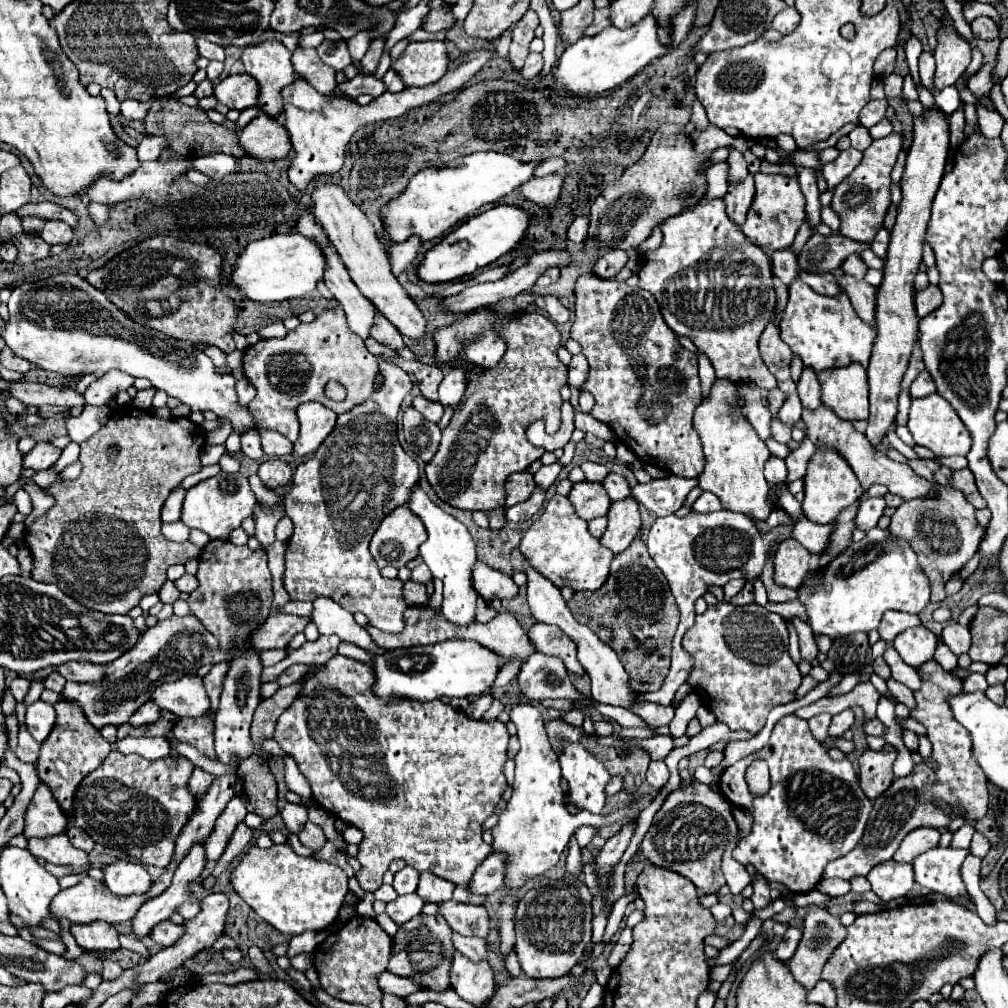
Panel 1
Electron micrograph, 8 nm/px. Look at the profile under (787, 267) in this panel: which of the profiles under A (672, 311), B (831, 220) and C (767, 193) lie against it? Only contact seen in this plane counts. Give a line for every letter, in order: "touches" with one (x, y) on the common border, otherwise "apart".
A: touches (771, 264)
B: apart
C: touches (779, 249)

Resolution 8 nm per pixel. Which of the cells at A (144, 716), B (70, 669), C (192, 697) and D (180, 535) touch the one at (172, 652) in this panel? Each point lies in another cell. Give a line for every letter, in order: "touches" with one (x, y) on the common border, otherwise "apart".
A: touches (137, 709)
B: touches (89, 683)
C: touches (170, 682)
D: apart

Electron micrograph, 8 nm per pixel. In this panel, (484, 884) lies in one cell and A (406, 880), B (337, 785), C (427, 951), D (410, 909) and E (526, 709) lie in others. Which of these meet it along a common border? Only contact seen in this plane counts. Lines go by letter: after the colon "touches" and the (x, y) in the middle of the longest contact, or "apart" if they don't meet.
A: apart
B: touches (477, 867)
C: apart
D: apart
E: touches (504, 872)

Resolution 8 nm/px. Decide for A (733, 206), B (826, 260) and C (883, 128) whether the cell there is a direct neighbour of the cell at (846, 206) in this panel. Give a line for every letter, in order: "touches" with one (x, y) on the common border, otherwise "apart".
A: apart
B: touches (852, 240)
C: touches (884, 136)

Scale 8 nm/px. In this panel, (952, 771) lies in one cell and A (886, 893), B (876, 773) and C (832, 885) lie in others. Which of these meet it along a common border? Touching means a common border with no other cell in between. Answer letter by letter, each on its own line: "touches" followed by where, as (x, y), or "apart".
A: touches (877, 865)
B: touches (886, 789)
C: touches (836, 877)

